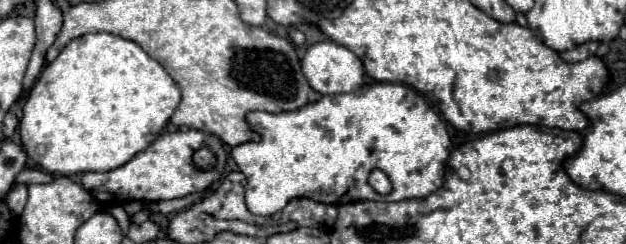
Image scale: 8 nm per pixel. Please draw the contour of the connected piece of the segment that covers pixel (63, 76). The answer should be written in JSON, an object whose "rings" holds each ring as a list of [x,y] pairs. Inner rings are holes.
{"rings":[[[87,33],[73,39],[59,57],[43,69],[23,107],[19,133],[27,155],[53,175],[111,171],[125,165],[135,153],[147,149],[155,141],[179,101],[179,85],[161,63],[141,49],[141,45],[111,33]]]}

